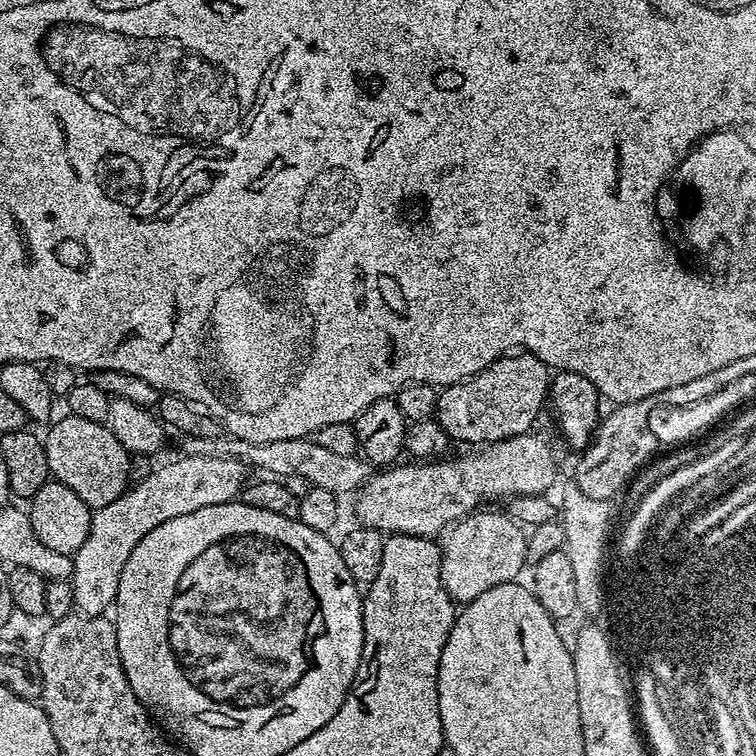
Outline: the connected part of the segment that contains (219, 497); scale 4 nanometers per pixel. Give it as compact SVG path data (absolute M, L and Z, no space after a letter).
M185 455L185 460L176 460L173 464L153 467L145 480L136 480L121 496L114 498L110 506L102 506L92 513L90 534L86 534L86 542L72 556L73 602L85 616L105 615L115 605L118 594L118 582L134 546L142 542L150 530L162 526L162 522L170 522L170 518L182 518L182 514L190 514L194 510L212 510L217 506L228 506L231 500L239 497L242 481L245 479L244 465L232 458L218 458L199 455Z

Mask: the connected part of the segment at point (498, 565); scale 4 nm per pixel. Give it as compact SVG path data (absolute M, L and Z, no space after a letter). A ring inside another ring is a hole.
M478 510L457 521L441 549L440 577L455 603L465 604L496 585L513 583L527 565L527 533L507 513Z

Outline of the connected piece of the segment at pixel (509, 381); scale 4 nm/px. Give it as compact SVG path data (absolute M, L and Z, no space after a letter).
M521 351L519 354L509 354L507 356L502 356L500 359L495 360L489 368L483 368L481 372L477 372L475 376L467 379L461 380L458 384L447 385L440 392L440 397L438 398L438 406L436 407L436 414L434 419L442 426L442 430L446 430L446 434L453 441L465 440L466 443L472 444L468 446L483 446L486 444L497 444L500 440L505 440L511 436L522 436L533 431L532 423L540 416L540 411L545 411L546 401L550 396L550 369L547 364L543 364L539 358L533 356L531 352Z

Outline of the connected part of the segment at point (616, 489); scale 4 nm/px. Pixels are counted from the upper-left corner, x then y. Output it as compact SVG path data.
M635 400L611 410L613 412L609 416L607 413L599 421L592 443L579 453L580 461L576 464L574 482L592 499L616 498L616 495L631 482L632 475L643 466L644 460L640 456L653 455L654 439L648 432L653 426L650 423L653 415L648 413L648 404L641 404L639 400Z

